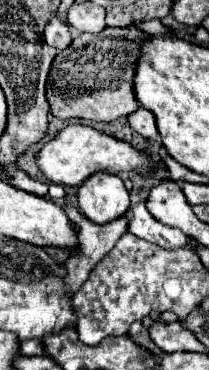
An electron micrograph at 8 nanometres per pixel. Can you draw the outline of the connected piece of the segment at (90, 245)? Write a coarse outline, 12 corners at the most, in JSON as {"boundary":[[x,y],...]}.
{"boundary":[[67,198],[53,200],[79,224],[79,252],[67,260],[67,292],[85,284],[91,268],[127,232],[129,218],[99,226]]}

